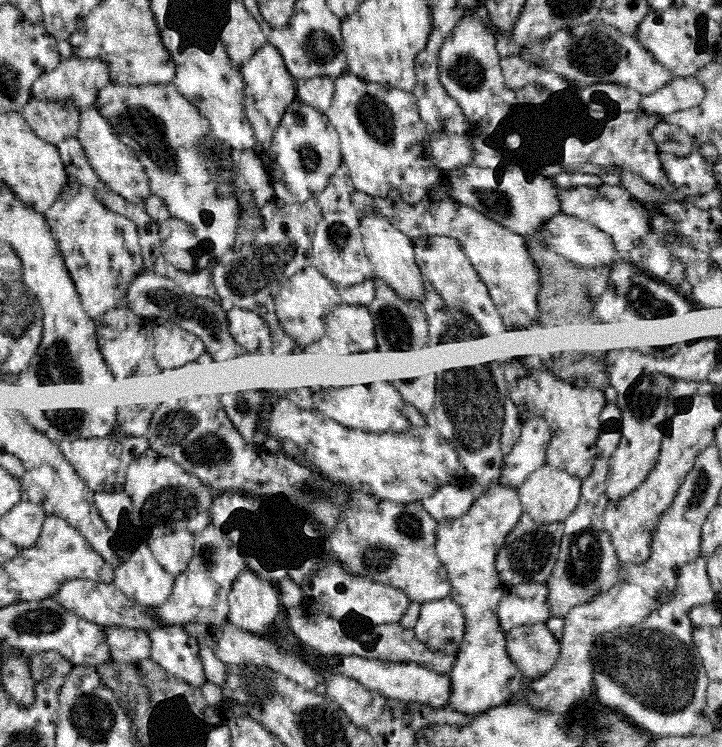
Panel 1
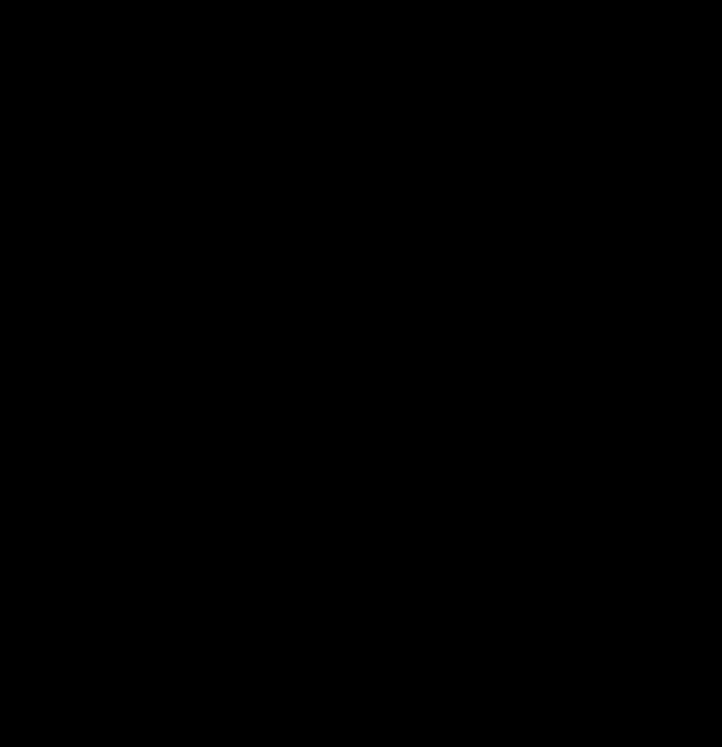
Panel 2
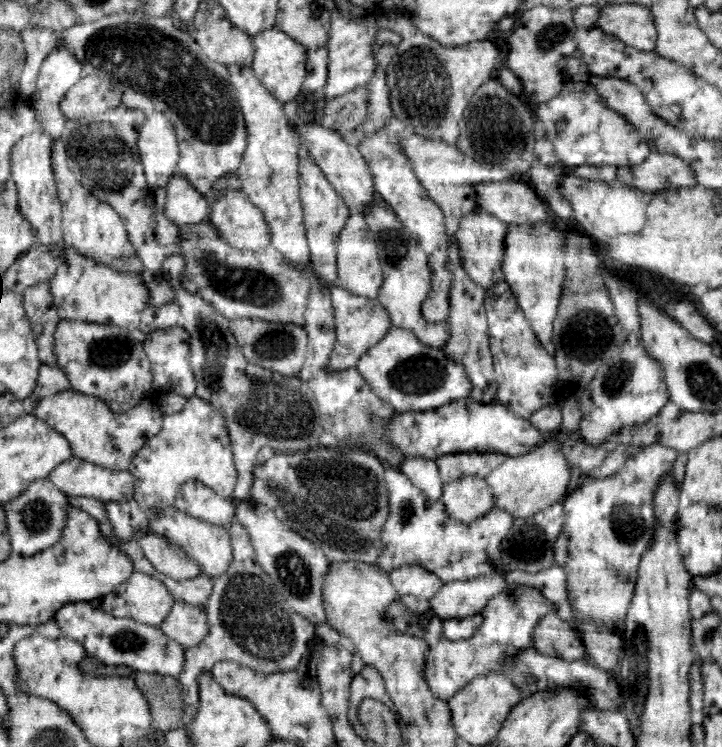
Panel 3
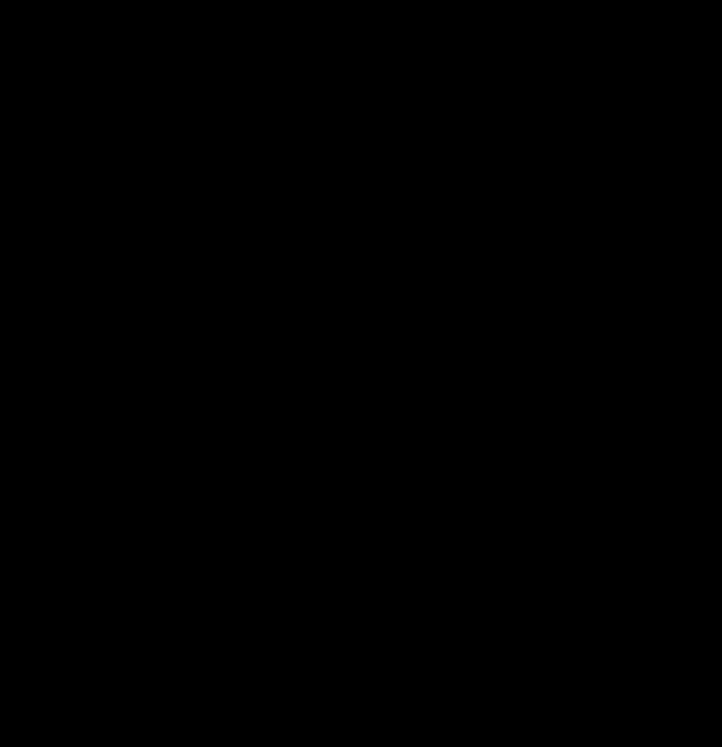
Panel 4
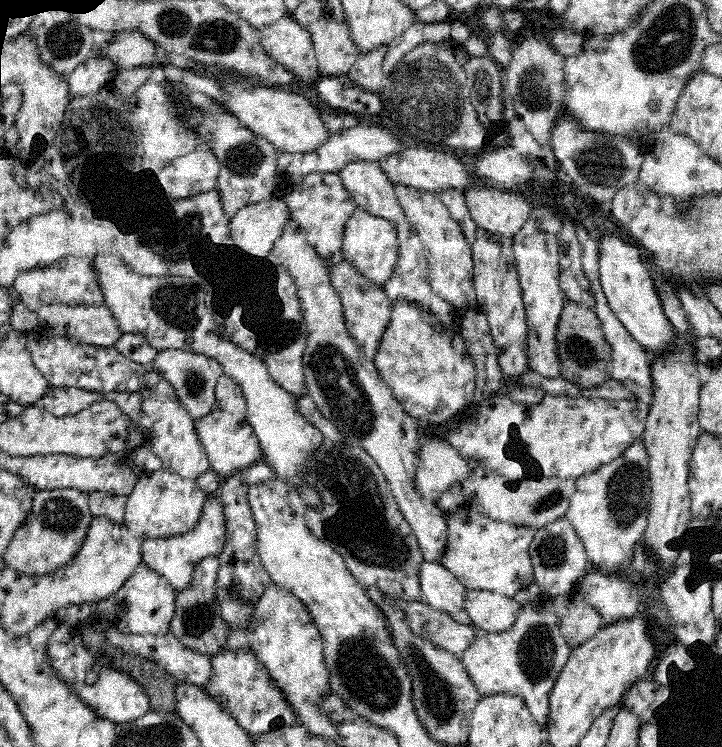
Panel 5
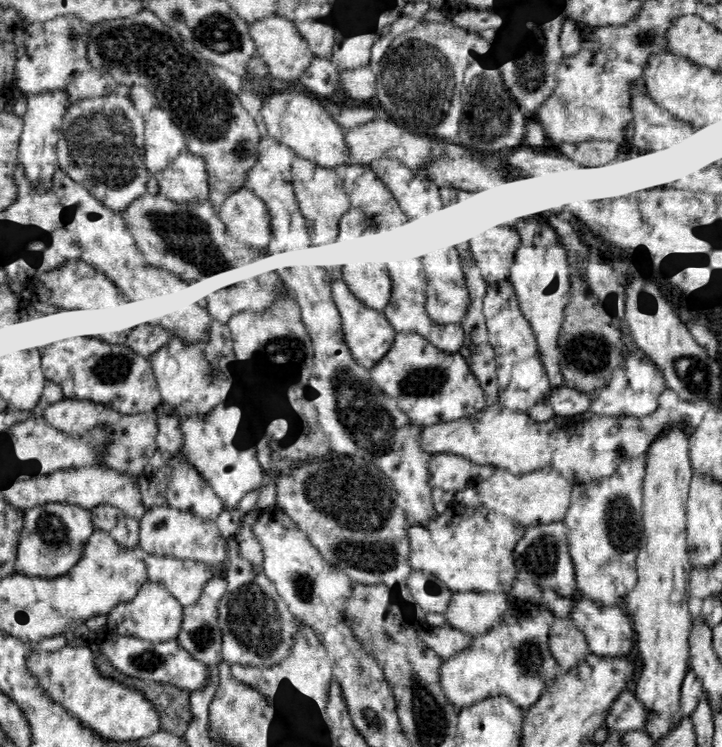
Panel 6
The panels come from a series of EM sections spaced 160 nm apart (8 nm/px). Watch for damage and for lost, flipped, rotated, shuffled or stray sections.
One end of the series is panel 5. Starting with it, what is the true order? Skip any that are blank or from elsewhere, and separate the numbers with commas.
5, 6, 3, 1

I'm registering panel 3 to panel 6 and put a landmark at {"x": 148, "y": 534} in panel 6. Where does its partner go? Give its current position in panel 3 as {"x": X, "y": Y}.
{"x": 144, "y": 521}

